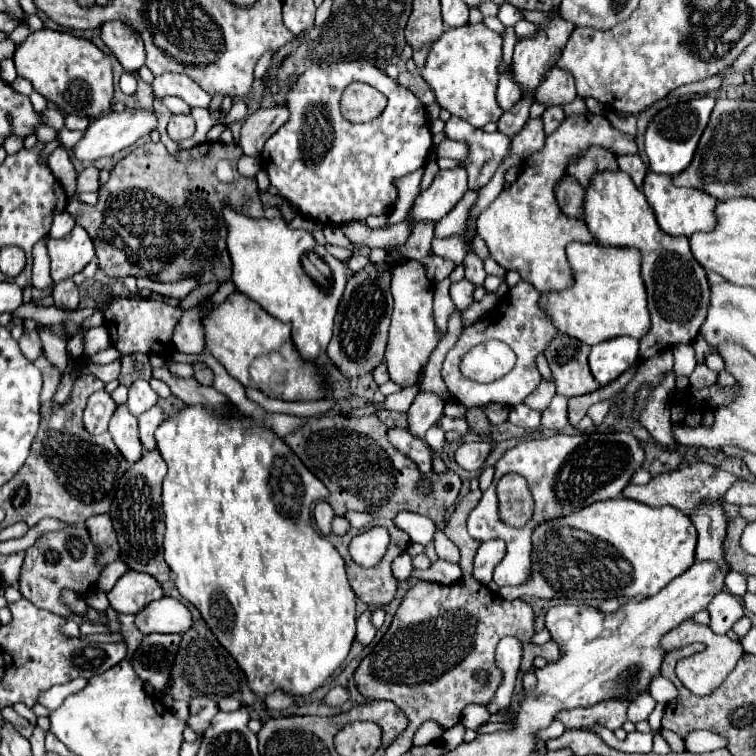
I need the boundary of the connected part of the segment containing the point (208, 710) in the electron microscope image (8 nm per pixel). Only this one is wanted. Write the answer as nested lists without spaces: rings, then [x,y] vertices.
[[[203,696],[203,698],[191,700],[191,718],[189,718],[187,726],[191,726],[197,734],[203,734],[217,712],[219,712],[219,706],[211,698]]]

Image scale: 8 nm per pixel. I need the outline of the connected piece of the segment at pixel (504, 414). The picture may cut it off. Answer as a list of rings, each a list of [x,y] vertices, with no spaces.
[[[489,404],[489,406],[483,406],[483,412],[485,416],[489,418],[491,424],[503,424],[509,420],[509,410],[507,406],[501,406],[501,404]]]

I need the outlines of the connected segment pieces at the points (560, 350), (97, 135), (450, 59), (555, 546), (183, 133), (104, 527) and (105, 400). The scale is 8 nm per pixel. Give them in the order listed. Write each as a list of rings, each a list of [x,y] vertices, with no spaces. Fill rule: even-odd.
[[[565,334],[553,340],[553,344],[549,344],[545,356],[555,376],[557,394],[571,398],[591,394],[599,388],[587,364],[589,350],[591,346]]]
[[[123,110],[123,112],[107,112],[101,118],[93,120],[89,124],[89,128],[85,130],[83,138],[73,146],[73,158],[81,160],[81,162],[95,162],[97,158],[103,156],[113,156],[119,150],[125,150],[129,146],[133,146],[141,136],[145,136],[147,132],[153,132],[157,126],[157,116],[153,110]]]
[[[465,24],[463,28],[449,28],[431,48],[425,66],[421,68],[423,80],[435,92],[437,104],[475,128],[483,128],[489,122],[497,122],[503,114],[497,104],[497,80],[499,64],[503,60],[501,36],[481,24]]]
[[[623,496],[613,498],[613,500],[603,500],[597,504],[591,504],[589,508],[583,508],[581,512],[573,512],[573,516],[565,516],[561,520],[549,520],[549,524],[539,524],[533,532],[533,580],[525,582],[523,586],[517,588],[507,588],[507,600],[515,598],[527,598],[527,596],[537,596],[537,598],[547,598],[547,600],[607,600],[607,598],[635,598],[643,596],[649,598],[657,594],[661,588],[665,588],[673,578],[683,574],[693,562],[695,562],[695,544],[697,544],[697,530],[687,514],[673,506],[661,506],[661,508],[651,508],[641,502],[627,500]]]
[[[173,114],[167,126],[167,132],[171,136],[171,140],[185,140],[191,138],[195,132],[195,120],[191,114]]]
[[[101,514],[101,516],[91,516],[85,526],[89,528],[89,534],[93,536],[93,542],[99,544],[101,548],[101,564],[107,564],[109,560],[115,562],[119,560],[119,542],[117,542],[117,534],[113,532],[113,524],[111,524],[111,518],[109,514]],[[111,546],[111,554],[107,552]]]
[[[93,392],[83,410],[83,426],[89,434],[103,434],[109,426],[109,418],[113,416],[113,408],[117,408],[115,400],[105,392]]]

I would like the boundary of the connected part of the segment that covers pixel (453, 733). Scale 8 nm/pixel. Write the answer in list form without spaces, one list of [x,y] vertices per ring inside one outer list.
[[[457,724],[457,728],[449,730],[449,732],[443,732],[443,738],[441,738],[441,744],[443,744],[443,750],[453,750],[457,748],[461,742],[463,742],[463,734],[465,734],[465,728],[461,724]]]

